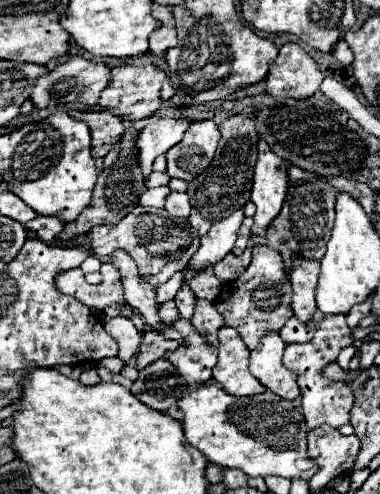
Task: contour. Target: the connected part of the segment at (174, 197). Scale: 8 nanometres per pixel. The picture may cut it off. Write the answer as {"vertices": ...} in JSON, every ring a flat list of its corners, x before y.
{"vertices":[[170,191,170,195,166,197,166,205,164,209,174,215,174,217,182,217,186,219,190,215,190,203,186,199,186,193,180,193,180,191]]}

